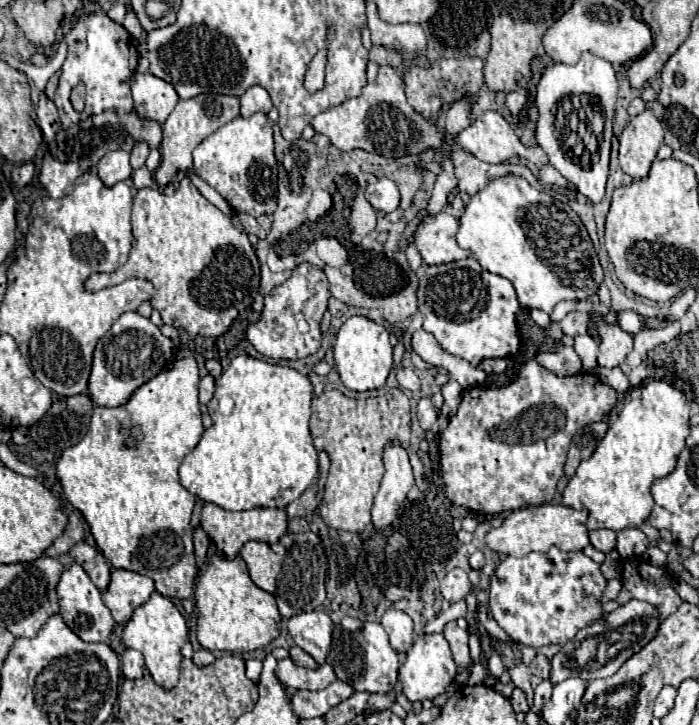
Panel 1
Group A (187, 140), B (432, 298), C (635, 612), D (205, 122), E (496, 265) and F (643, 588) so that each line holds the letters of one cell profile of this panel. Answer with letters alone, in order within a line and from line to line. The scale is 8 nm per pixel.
A D
B
C
E
F

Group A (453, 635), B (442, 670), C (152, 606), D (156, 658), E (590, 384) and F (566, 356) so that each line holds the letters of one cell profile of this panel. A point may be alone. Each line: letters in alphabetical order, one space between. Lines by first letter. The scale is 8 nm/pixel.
A
B
C D
E
F

